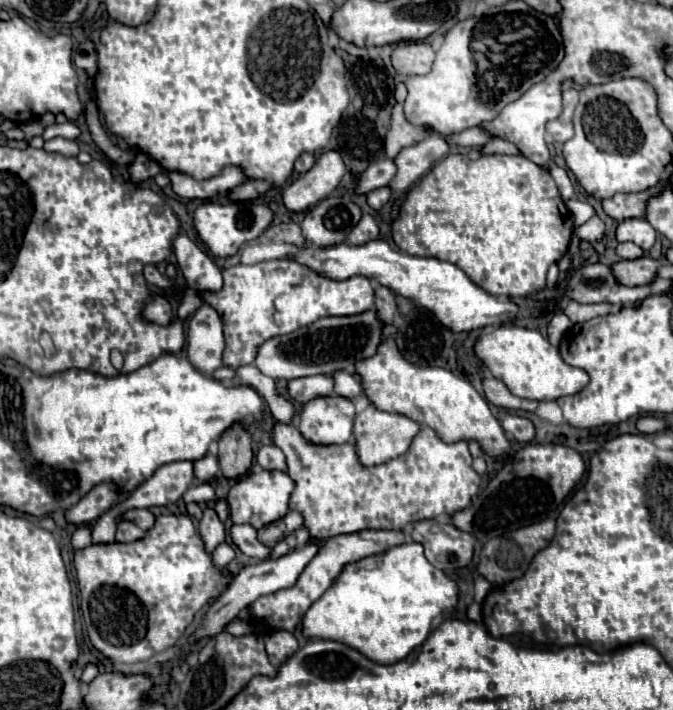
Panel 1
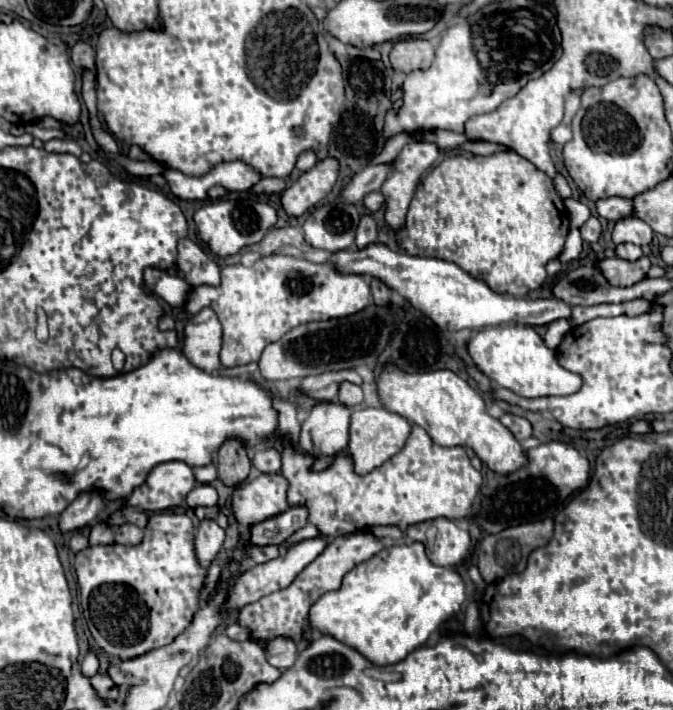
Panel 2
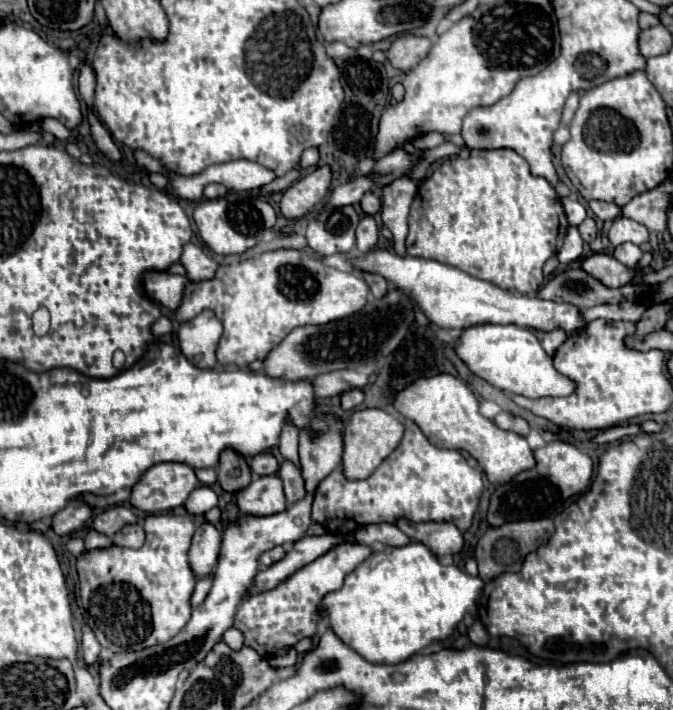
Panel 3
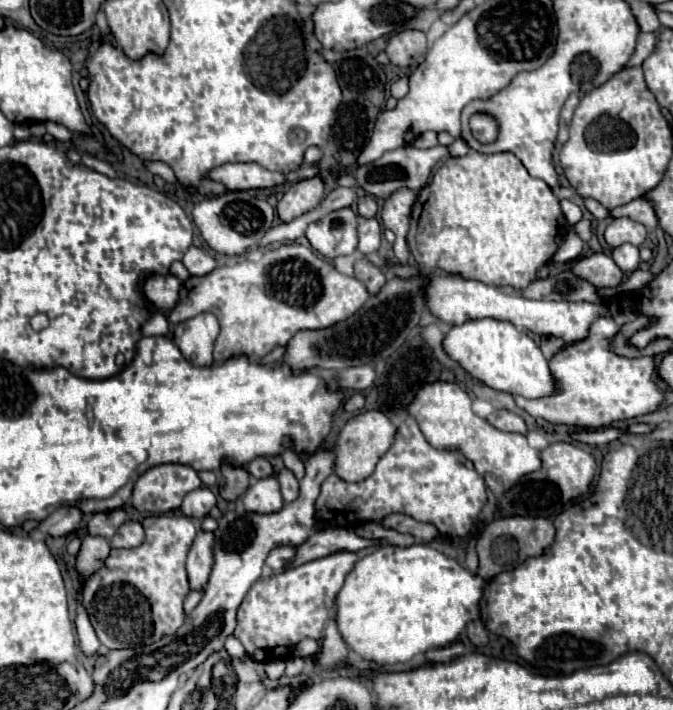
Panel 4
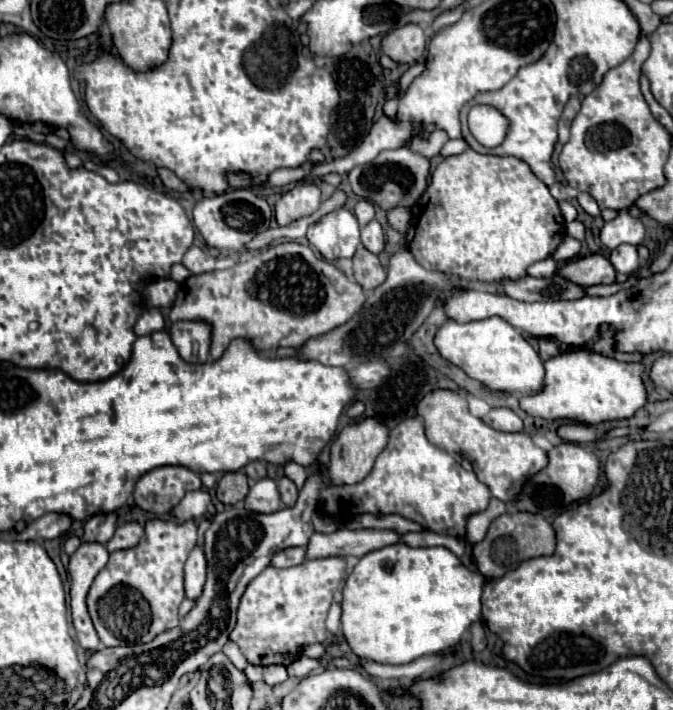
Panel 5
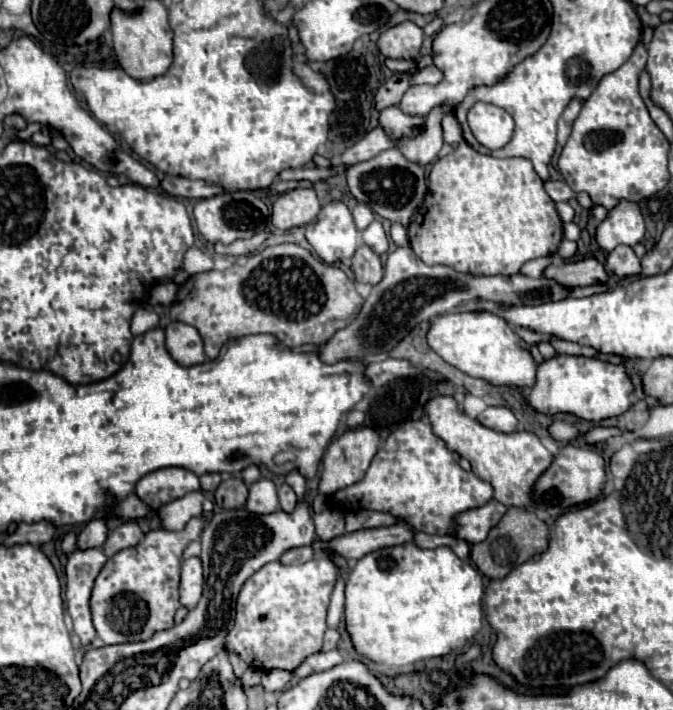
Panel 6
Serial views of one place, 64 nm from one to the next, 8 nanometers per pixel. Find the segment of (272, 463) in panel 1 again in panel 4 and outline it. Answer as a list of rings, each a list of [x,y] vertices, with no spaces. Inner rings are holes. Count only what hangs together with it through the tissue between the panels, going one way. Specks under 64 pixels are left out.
[[[254,458],[246,470],[254,476],[254,478],[266,478],[266,476],[272,476],[272,464],[266,460],[266,458]]]

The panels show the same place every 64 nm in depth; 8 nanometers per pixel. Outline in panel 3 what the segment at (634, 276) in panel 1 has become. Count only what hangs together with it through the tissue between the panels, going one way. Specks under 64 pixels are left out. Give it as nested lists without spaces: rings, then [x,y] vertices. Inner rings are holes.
[[[644,252],[640,264],[634,270],[630,270],[624,264],[620,264],[614,256],[592,254],[590,258],[582,260],[582,270],[608,288],[620,288],[620,286],[626,286],[628,282],[632,282],[632,278],[638,274],[638,270],[646,268],[650,262],[652,262],[650,252]]]

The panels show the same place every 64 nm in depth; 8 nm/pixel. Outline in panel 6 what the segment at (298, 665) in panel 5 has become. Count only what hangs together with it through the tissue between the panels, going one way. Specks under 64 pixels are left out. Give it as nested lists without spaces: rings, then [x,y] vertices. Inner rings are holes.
[[[330,650],[328,654],[320,652],[320,654],[314,654],[312,658],[308,658],[302,668],[298,670],[298,676],[304,678],[308,674],[314,674],[314,672],[322,672],[322,670],[328,670],[328,668],[334,668],[336,664],[342,662],[342,656],[338,650]]]

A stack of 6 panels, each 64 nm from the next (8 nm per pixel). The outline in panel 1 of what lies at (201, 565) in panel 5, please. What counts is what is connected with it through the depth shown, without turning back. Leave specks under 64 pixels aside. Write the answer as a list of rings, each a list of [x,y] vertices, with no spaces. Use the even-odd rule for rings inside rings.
[[[206,508],[206,510],[204,510],[204,516],[202,516],[202,520],[200,520],[198,530],[200,530],[202,542],[204,542],[204,550],[206,550],[208,554],[214,552],[214,548],[224,542],[224,536],[226,536],[224,524],[218,520],[218,516],[216,516],[216,512],[214,512],[212,508]]]

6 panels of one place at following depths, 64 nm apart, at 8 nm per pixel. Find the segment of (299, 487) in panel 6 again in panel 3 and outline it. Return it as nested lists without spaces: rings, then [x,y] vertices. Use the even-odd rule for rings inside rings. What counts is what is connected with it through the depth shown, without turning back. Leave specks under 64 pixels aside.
[[[284,426],[278,450],[284,456],[284,460],[300,466],[300,462],[298,462],[298,430],[294,426]]]

